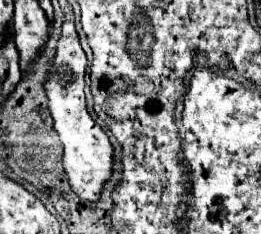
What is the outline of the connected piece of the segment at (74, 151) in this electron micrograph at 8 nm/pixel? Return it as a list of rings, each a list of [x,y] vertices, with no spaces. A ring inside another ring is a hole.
[[[64,22],[62,38],[58,40],[58,56],[54,60],[54,74],[46,82],[46,96],[50,100],[50,114],[54,118],[54,130],[60,136],[64,146],[64,172],[72,190],[80,196],[82,202],[98,202],[104,190],[104,184],[112,176],[114,164],[114,146],[110,144],[106,132],[92,120],[86,110],[84,98],[84,70],[86,54],[80,46],[74,24]]]

